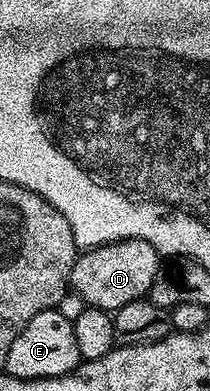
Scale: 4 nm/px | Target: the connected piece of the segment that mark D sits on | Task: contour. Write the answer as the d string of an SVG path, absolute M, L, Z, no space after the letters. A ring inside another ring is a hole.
M126 239L125 241L111 241L109 245L99 245L93 249L85 249L79 254L72 268L71 292L82 297L88 307L93 309L107 309L115 311L126 307L126 303L134 303L147 298L152 292L152 285L162 272L162 258L160 252L146 239Z

